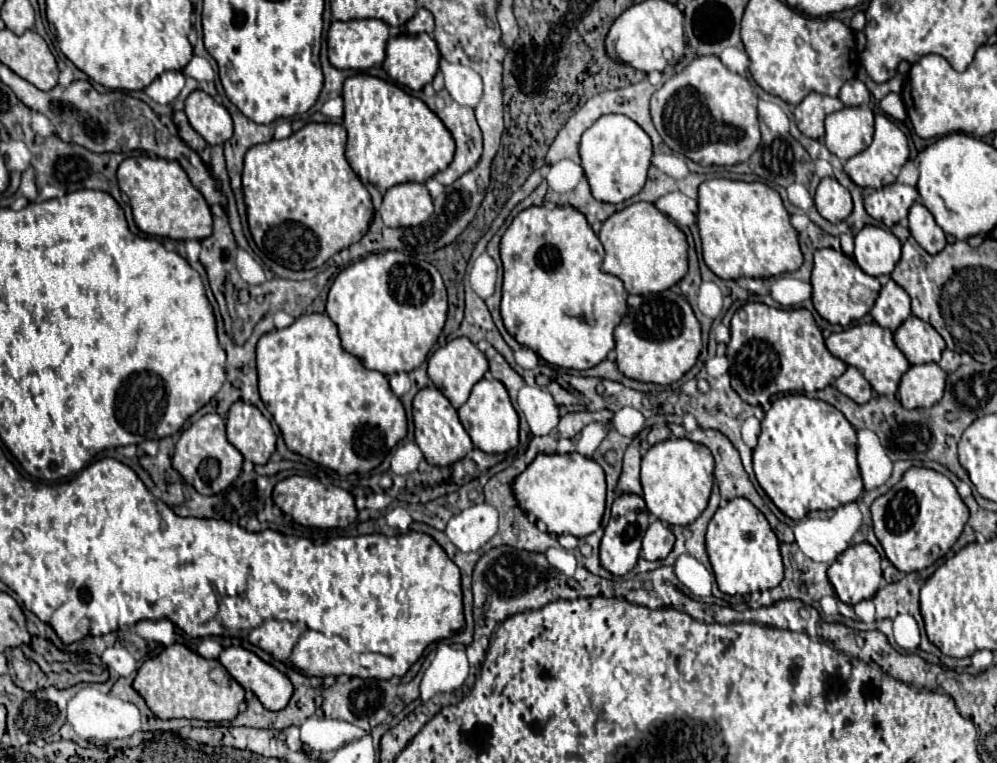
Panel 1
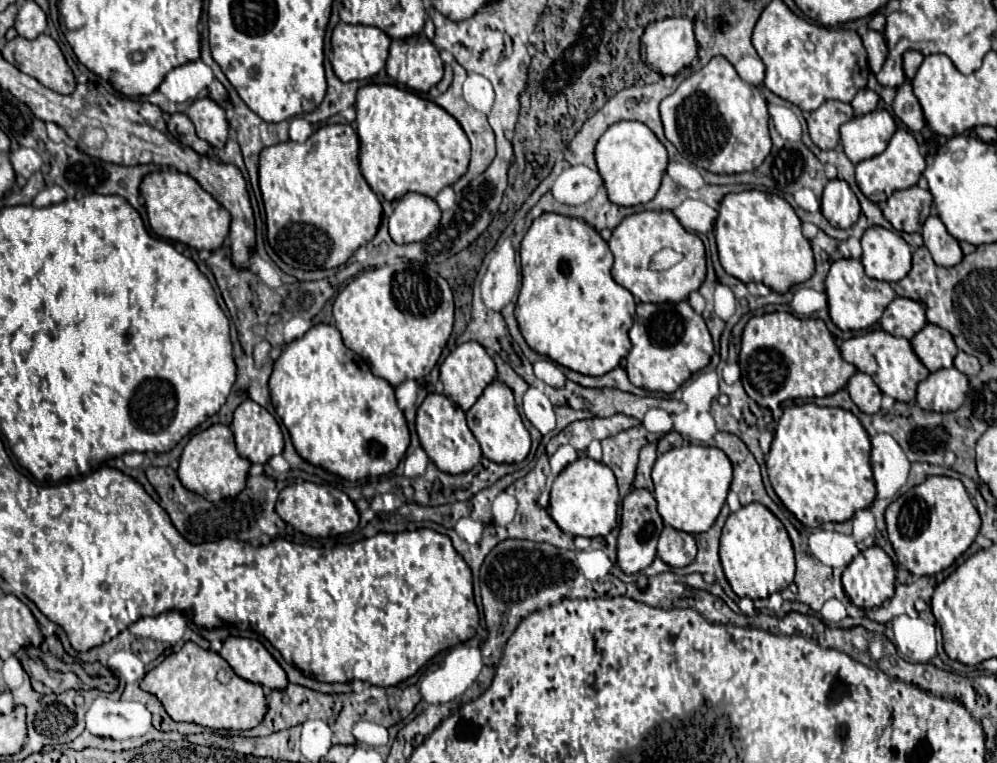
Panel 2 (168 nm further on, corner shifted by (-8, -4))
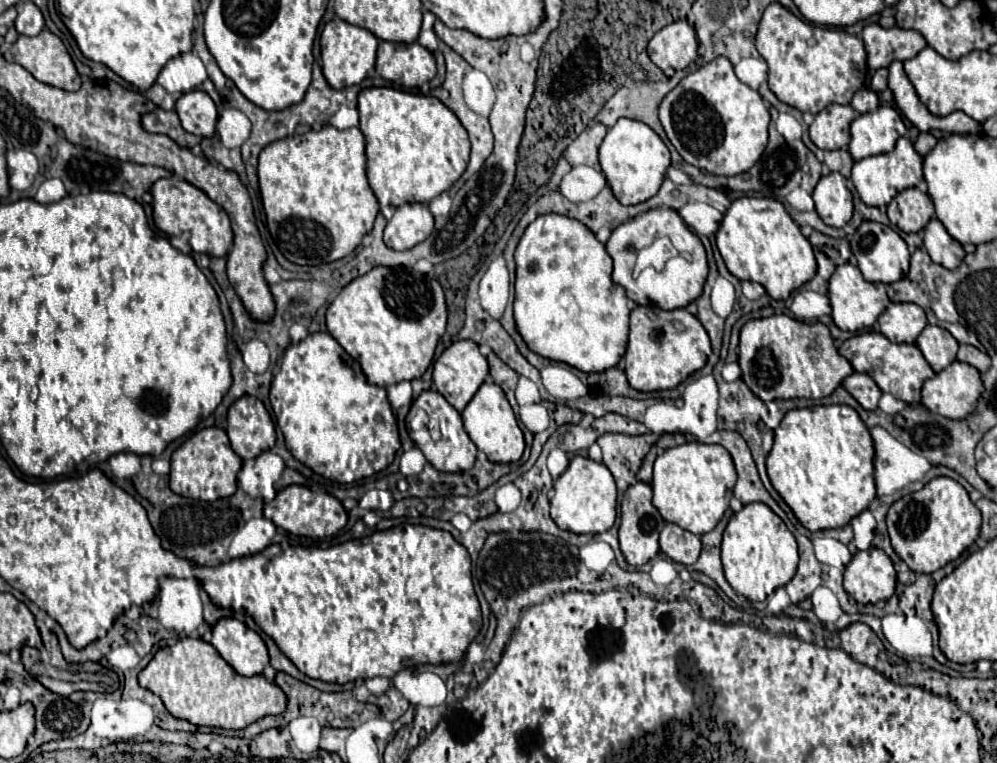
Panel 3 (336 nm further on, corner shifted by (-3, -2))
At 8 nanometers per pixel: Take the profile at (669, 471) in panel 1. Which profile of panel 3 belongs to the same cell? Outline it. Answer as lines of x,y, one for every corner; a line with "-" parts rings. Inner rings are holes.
699,441
683,443
667,449
655,461
653,473
653,505
661,517
691,533
703,535
713,531
723,513
729,509
729,499
737,481
737,471
729,451
721,445
705,445

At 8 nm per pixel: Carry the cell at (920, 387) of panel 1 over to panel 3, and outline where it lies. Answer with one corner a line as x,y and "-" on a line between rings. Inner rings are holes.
953,361
947,369
927,379
921,391
921,403
947,419
965,419
973,415
981,397
981,373
961,361

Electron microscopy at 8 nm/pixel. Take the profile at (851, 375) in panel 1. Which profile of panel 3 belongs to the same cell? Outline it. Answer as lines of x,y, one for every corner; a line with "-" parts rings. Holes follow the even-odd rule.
853,373
843,381
843,387
863,405
863,409
877,409
877,403
881,399
881,389
877,383
865,375
865,373

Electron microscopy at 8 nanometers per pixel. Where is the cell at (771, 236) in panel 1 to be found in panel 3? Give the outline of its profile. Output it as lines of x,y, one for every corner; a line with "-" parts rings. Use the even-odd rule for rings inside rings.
741,197
733,201
725,213
715,241
727,269
737,279
761,283
777,301
785,301
795,289
813,279
817,273
817,261
811,243
801,235
797,223
775,199

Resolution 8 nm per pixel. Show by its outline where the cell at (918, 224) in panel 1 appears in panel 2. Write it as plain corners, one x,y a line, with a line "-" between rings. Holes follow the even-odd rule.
930,215
922,225
922,237
924,245
930,251
932,259
942,267
952,267
962,261
962,249
950,233
946,233
946,227
936,215

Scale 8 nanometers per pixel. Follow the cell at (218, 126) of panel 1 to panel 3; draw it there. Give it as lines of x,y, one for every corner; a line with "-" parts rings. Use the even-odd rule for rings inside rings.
189,91
181,95
175,103
175,111
185,131
199,137
211,137
215,133
217,107
205,91

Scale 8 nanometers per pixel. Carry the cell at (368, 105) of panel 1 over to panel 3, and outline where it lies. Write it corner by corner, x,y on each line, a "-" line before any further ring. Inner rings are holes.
391,87
363,89
359,95
361,131
367,141
367,177
381,205
423,203
449,191
469,163
469,137
457,115
439,99

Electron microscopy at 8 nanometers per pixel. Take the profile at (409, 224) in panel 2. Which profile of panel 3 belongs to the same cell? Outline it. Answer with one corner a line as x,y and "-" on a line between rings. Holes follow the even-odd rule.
411,203
395,209
393,219
385,227
385,245
395,251
407,251
423,243
433,231
433,215
427,205

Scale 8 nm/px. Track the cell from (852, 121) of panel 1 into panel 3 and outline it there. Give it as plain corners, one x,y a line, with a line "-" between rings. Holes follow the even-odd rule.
879,107
877,111
859,115
851,123
849,153
855,161
893,151
899,137
907,135
901,113
895,107

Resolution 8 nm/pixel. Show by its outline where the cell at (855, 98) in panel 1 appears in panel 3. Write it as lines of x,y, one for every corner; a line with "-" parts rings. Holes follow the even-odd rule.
859,89
855,95
853,95
853,101
851,101
851,107
857,111
857,113
869,113
869,111
875,111
879,107
879,97
875,91
871,89

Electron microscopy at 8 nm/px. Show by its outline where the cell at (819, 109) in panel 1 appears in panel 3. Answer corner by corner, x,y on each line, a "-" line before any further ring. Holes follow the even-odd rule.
829,105
815,115
809,127
811,141
821,149
841,149
849,145
849,123
857,117
849,105

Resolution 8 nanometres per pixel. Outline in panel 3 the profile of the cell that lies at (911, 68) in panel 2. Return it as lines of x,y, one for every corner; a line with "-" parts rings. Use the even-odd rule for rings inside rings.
879,23
867,25
861,33
861,39
865,43
869,69
889,67
891,61
907,61
927,47
919,31
901,27
885,29

